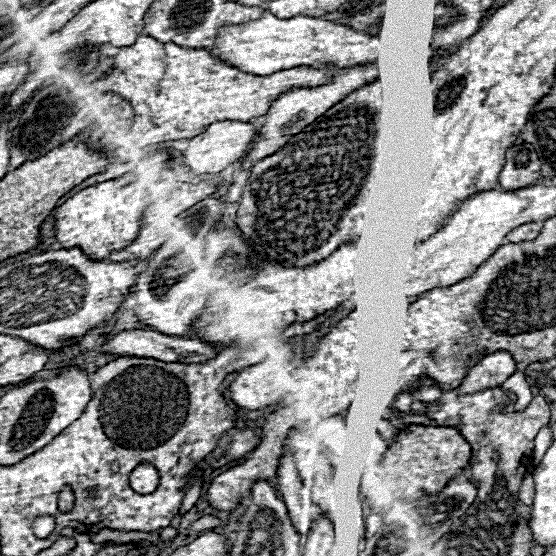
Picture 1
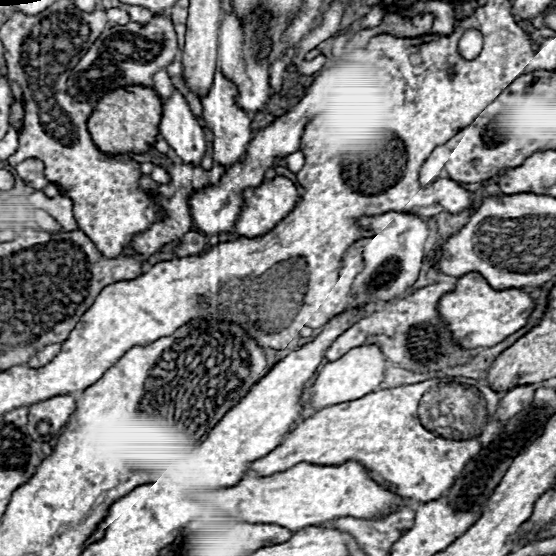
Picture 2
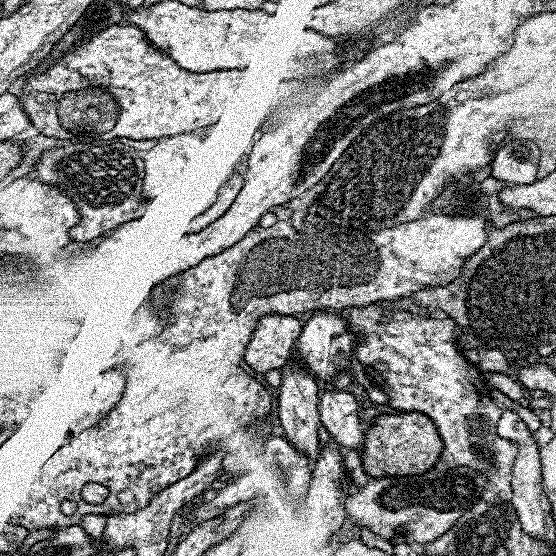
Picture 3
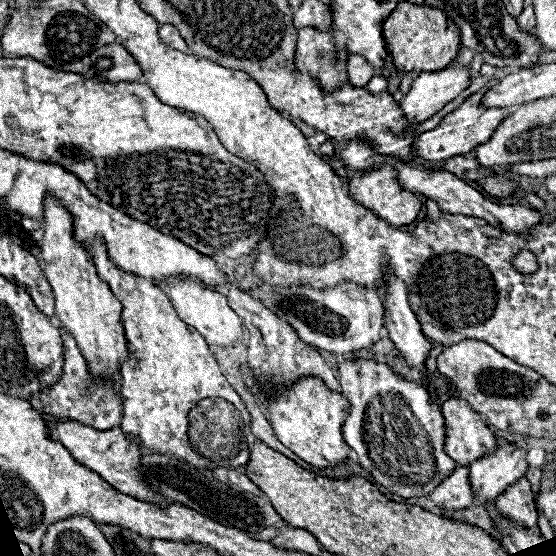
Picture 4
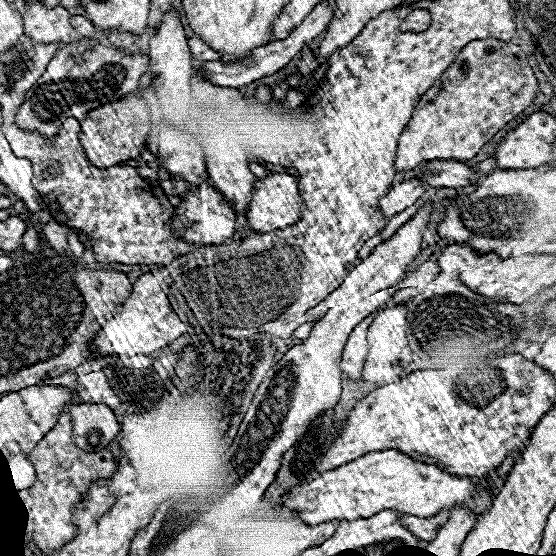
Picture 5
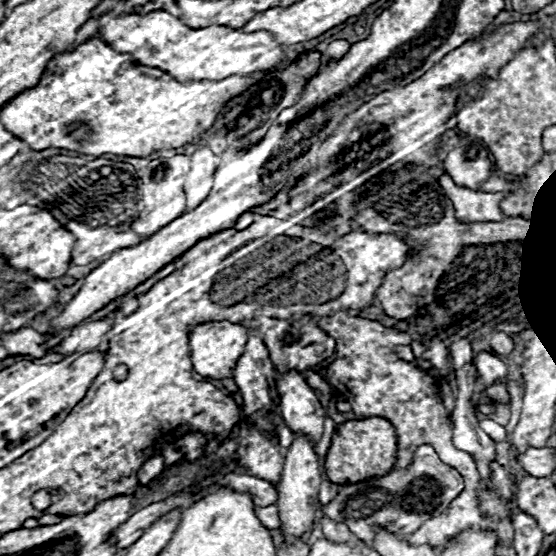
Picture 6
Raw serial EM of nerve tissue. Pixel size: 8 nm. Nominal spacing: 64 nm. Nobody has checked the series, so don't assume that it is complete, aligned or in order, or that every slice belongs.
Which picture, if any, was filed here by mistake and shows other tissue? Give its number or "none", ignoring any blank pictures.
none

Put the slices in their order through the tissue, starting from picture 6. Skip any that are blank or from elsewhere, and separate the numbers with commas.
6, 5, 3, 2, 4, 1

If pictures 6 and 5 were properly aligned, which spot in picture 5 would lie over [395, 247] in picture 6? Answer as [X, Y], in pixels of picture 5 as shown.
[127, 342]

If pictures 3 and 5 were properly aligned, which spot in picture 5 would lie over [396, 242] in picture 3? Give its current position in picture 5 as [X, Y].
[161, 323]

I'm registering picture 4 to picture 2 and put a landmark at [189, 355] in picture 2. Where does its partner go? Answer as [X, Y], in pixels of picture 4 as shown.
[214, 179]

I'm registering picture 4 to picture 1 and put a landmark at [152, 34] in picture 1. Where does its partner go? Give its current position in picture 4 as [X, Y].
[123, 415]

